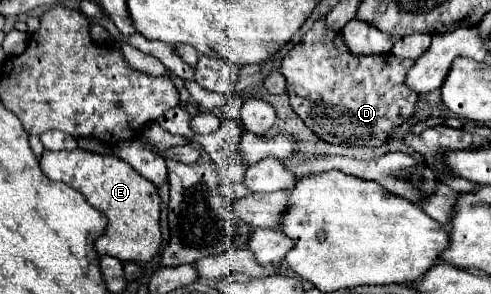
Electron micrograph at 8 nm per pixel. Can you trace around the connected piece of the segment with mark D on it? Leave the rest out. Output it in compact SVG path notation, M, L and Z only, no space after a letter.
M324 17L318 19L318 29L310 29L290 51L288 55L282 59L282 67L280 67L280 73L286 77L286 89L288 89L288 97L290 97L290 107L294 109L294 113L306 123L306 127L322 141L326 143L334 143L334 145L366 145L366 147L380 147L384 143L388 143L392 137L394 137L394 129L402 123L406 123L410 117L414 117L416 113L416 103L418 103L418 93L412 91L408 85L406 85L406 75L412 67L414 59L396 59L396 55L354 55L348 51L348 45L344 43L344 37L340 31L332 31L326 23L324 23Z

